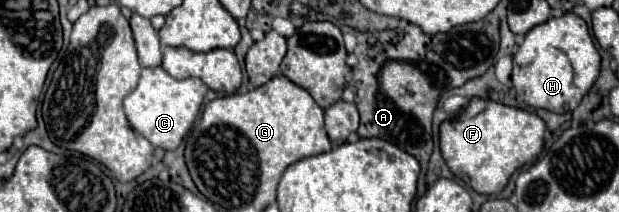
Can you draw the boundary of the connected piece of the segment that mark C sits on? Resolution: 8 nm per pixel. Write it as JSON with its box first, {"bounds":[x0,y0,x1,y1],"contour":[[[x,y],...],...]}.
{"bounds":[123,66,207,150],"contour":[[[161,66],[143,68],[137,88],[123,100],[123,110],[133,130],[143,134],[153,146],[159,146],[163,150],[175,150],[199,116],[201,102],[207,90],[207,84],[199,78],[175,80]]]}

